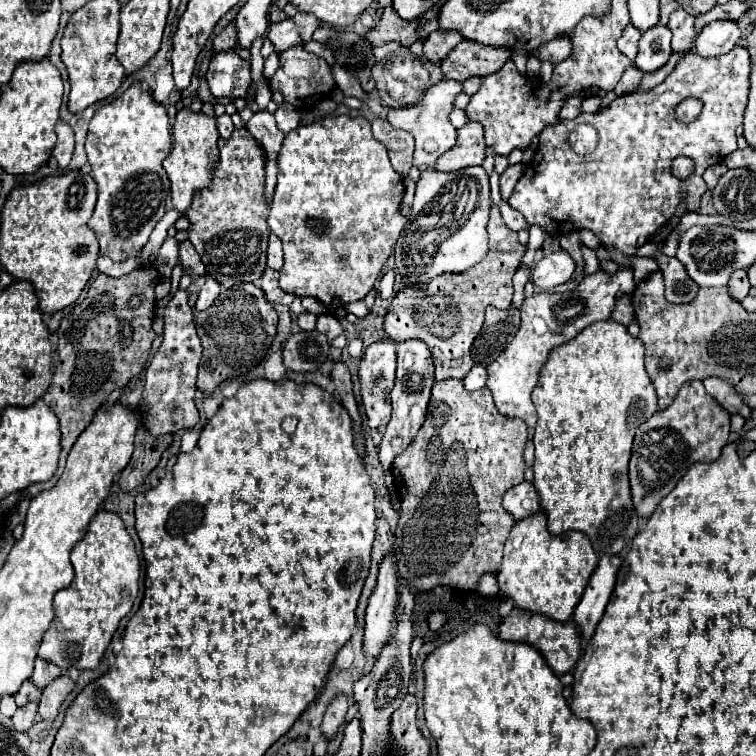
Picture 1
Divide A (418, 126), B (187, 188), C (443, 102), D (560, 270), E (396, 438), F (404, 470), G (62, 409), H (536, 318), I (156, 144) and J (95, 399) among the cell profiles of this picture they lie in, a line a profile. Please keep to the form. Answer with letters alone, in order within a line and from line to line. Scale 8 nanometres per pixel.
A C
B
D
E
F
G J
H
I

